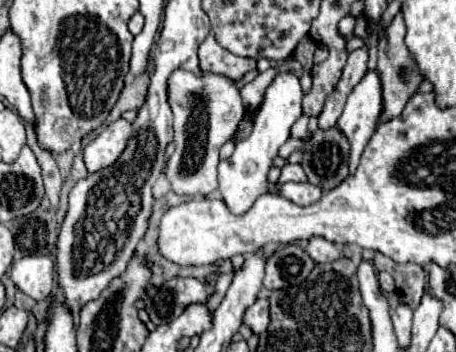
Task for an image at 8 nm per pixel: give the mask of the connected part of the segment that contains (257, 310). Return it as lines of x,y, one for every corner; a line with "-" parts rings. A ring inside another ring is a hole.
259,298
253,306
247,308
243,322
247,326
251,326
253,334
261,334
267,330
269,326
269,300
267,298

